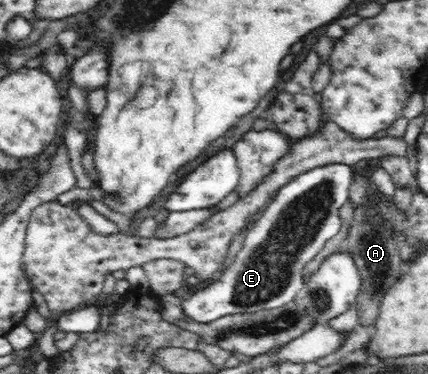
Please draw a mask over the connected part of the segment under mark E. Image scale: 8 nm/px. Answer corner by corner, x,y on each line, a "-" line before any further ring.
327,164
299,174
276,192
276,196
256,216
255,226
247,233
242,248
233,262
221,272
221,277
203,290
181,301
189,320
207,324
228,314
245,314
259,310
273,310
300,299
306,290
303,268
321,252
325,242
333,238
341,228
339,208
350,198
351,180
354,171
351,165

